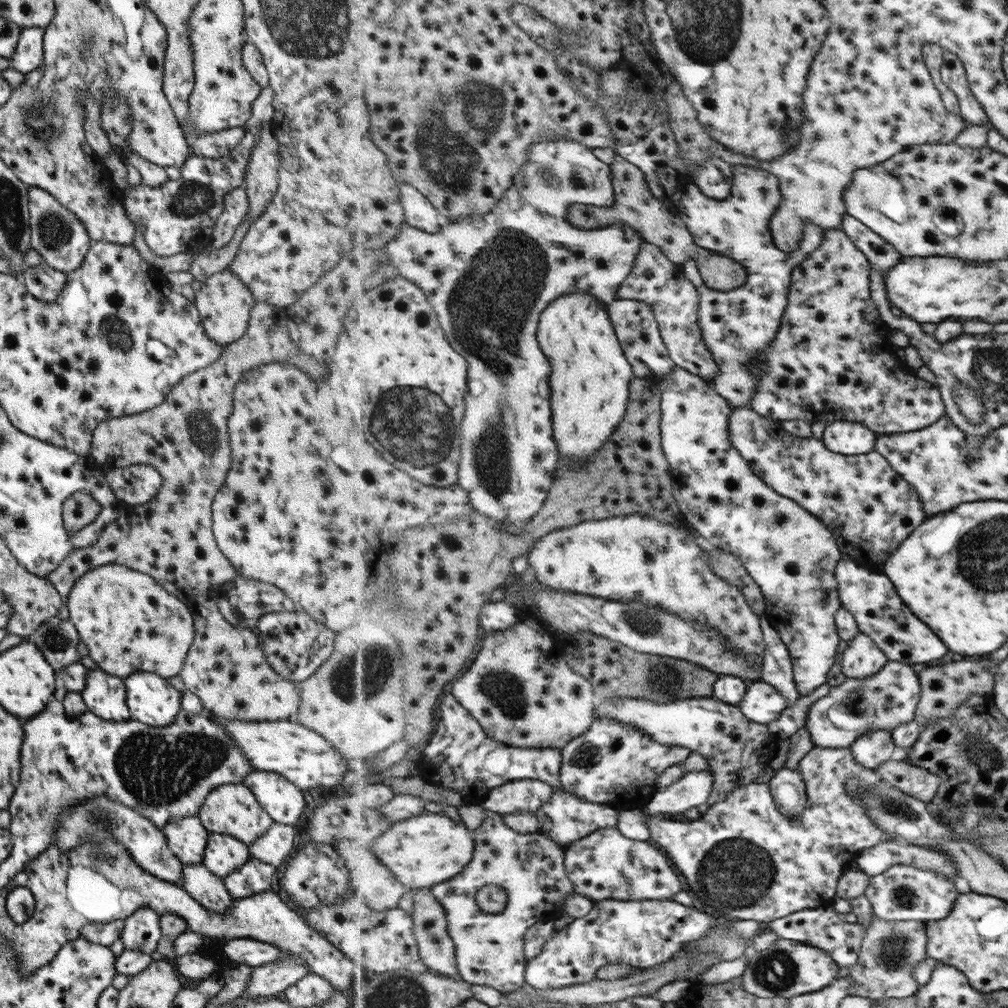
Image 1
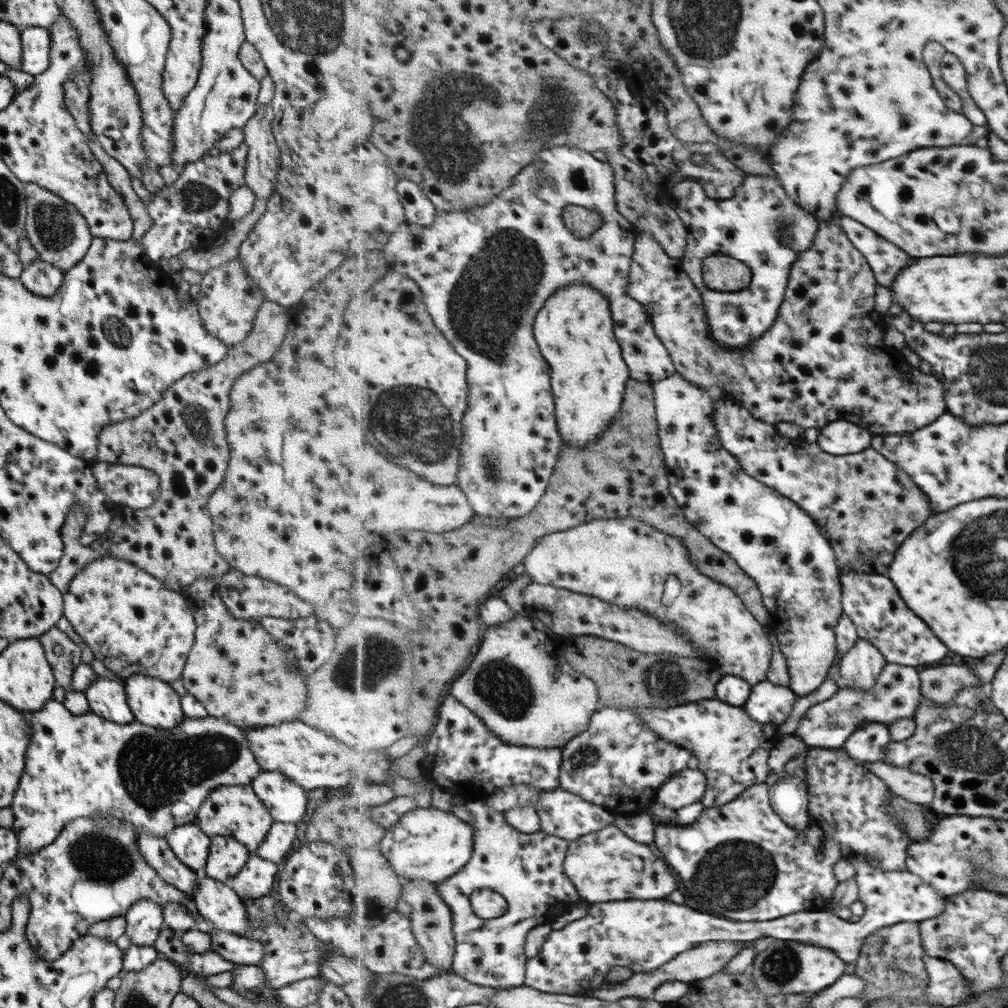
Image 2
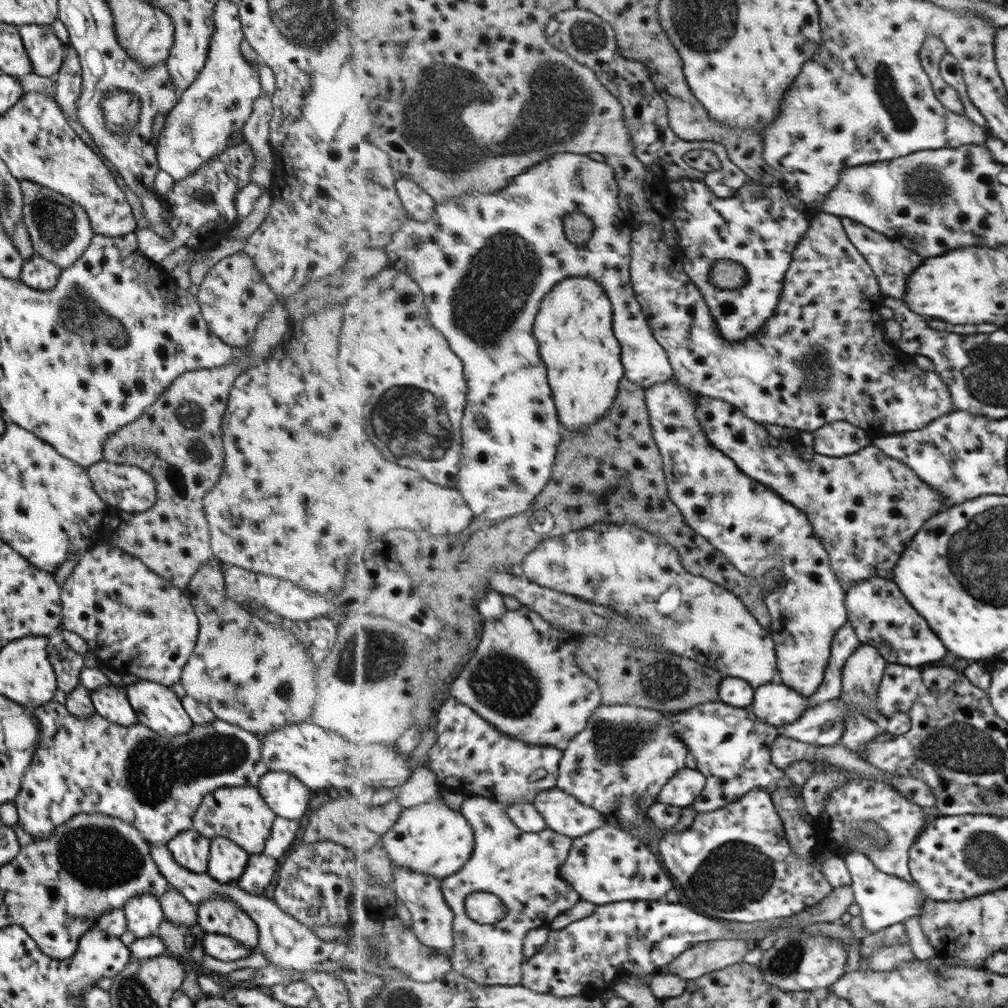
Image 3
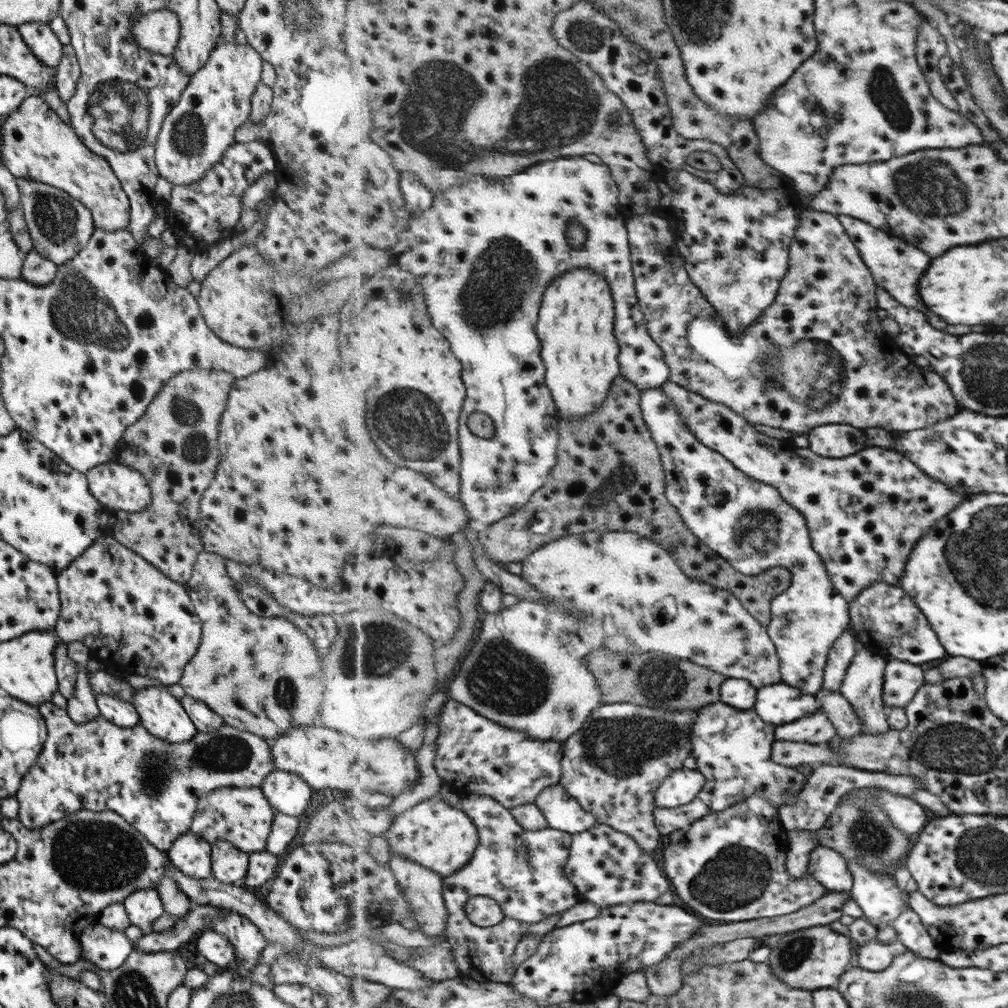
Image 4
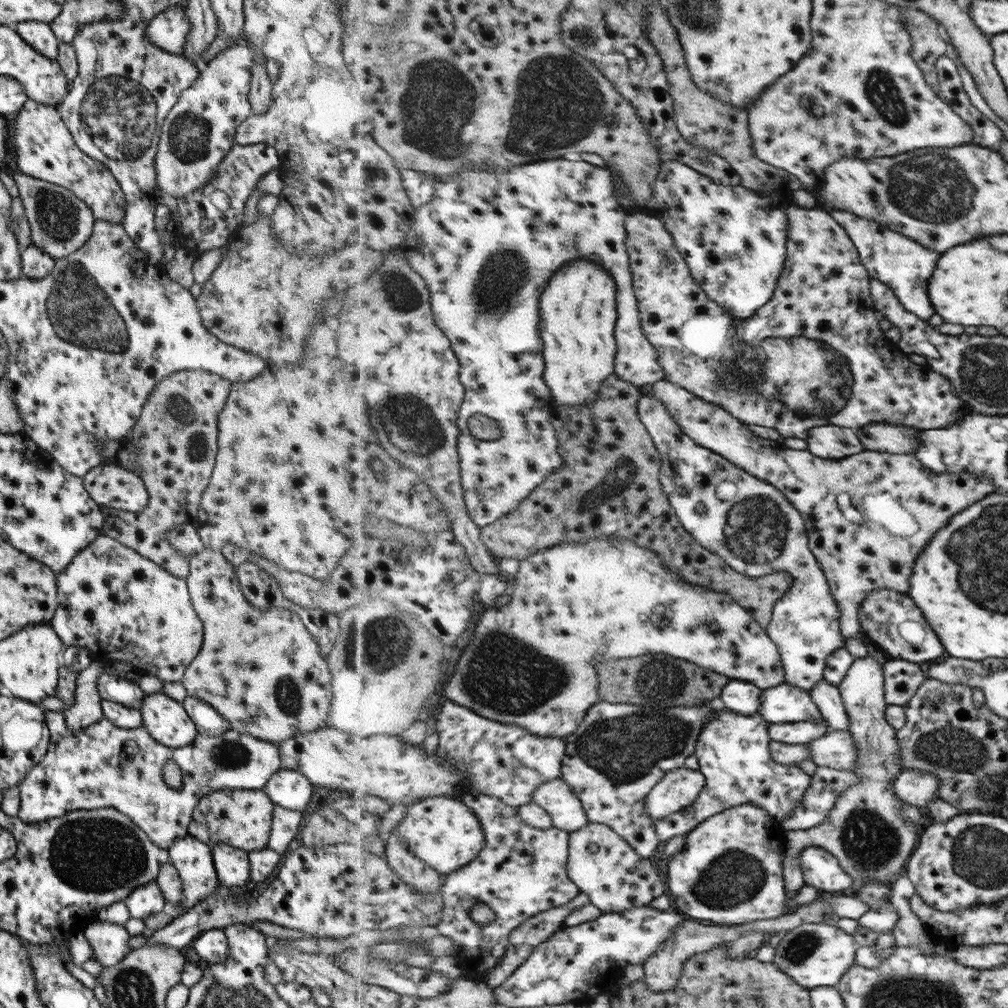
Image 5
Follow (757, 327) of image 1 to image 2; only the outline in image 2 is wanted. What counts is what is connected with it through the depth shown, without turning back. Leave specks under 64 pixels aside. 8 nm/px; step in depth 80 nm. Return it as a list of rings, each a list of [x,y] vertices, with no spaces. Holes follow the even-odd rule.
[[[747,173],[746,179],[738,188],[736,195],[725,200],[709,198],[699,182],[689,179],[676,184],[672,193],[677,201],[675,210],[679,212],[679,216],[687,224],[687,230],[691,232],[687,237],[687,250],[685,250],[684,257],[681,259],[687,274],[702,292],[710,331],[724,347],[732,351],[747,351],[751,343],[761,339],[777,322],[782,304],[786,300],[786,288],[789,286],[790,272],[794,262],[803,251],[811,250],[814,247],[814,240],[817,239],[820,222],[814,214],[801,208],[789,196],[780,180],[772,176],[757,176]],[[786,222],[788,222],[790,233],[794,236],[793,244],[783,244],[781,230]],[[715,254],[733,256],[733,258],[741,260],[741,262],[750,267],[752,270],[752,283],[747,289],[719,292],[709,288],[704,280],[702,261],[705,258],[709,258],[709,256],[715,256]]]

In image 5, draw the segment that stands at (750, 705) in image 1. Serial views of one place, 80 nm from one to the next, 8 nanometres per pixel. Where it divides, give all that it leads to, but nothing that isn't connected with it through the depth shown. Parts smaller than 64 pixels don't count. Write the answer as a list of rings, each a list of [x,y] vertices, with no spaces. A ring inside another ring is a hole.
[[[787,682],[764,691],[759,714],[769,723],[827,722],[810,691]]]

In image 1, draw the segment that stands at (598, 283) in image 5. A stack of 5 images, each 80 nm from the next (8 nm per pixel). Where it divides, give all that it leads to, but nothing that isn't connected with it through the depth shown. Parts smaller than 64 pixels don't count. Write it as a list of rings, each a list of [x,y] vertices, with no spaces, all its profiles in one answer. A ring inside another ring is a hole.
[[[571,293],[567,294],[567,296],[562,296],[559,300],[555,300],[555,304],[551,304],[551,308],[547,308],[547,312],[543,312],[543,316],[541,316],[538,338],[539,344],[543,344],[543,352],[547,352],[547,356],[551,356],[551,364],[553,364],[553,378],[551,378],[553,402],[551,404],[555,408],[555,416],[553,416],[554,431],[559,445],[561,466],[567,466],[567,468],[585,468],[587,462],[595,456],[595,453],[599,453],[599,448],[603,448],[603,445],[613,436],[616,428],[623,423],[630,399],[630,382],[636,377],[635,371],[630,361],[627,360],[626,353],[615,330],[614,322],[610,319],[610,312],[607,310],[604,302],[591,293]]]

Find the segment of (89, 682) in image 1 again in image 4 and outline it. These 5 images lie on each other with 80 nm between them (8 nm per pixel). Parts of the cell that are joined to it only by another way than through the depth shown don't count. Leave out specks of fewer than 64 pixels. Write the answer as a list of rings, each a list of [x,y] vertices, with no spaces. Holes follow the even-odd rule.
[[[96,694],[95,702],[100,715],[117,727],[132,728],[139,719],[134,706],[109,694]]]

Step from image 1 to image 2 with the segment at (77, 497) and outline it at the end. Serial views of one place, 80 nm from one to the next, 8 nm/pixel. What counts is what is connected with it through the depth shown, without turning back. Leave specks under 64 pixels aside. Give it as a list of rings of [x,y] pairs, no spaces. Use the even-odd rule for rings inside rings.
[[[264,301],[255,313],[247,336],[241,342],[230,345],[223,360],[190,375],[182,376],[167,387],[162,392],[161,398],[147,410],[141,411],[133,418],[106,424],[100,430],[100,434],[96,437],[98,446],[95,462],[137,466],[152,471],[159,480],[158,494],[147,509],[131,509],[115,515],[100,540],[89,546],[81,546],[78,541],[80,532],[87,522],[87,513],[78,504],[73,504],[67,511],[65,523],[59,531],[63,543],[62,557],[57,566],[46,575],[59,593],[65,593],[71,578],[83,565],[103,555],[117,557],[134,564],[154,576],[166,588],[184,596],[195,581],[209,580],[209,577],[217,580],[221,575],[226,574],[230,566],[215,550],[206,500],[215,492],[219,482],[223,481],[227,468],[229,456],[227,456],[228,447],[224,431],[224,416],[229,410],[227,398],[232,383],[243,371],[249,371],[255,364],[265,363],[266,360],[273,358],[284,342],[289,319],[288,308],[271,301]]]

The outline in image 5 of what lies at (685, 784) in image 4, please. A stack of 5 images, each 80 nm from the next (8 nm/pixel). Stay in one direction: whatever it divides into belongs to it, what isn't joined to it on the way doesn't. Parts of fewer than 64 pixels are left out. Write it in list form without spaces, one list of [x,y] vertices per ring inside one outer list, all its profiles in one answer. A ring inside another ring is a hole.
[[[691,768],[669,771],[659,779],[646,800],[646,812],[655,820],[690,807],[706,787],[706,776]]]

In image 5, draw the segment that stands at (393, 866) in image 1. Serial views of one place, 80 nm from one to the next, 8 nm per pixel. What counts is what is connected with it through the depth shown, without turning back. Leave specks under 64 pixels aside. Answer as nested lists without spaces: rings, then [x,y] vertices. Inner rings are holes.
[[[431,796],[409,805],[406,817],[392,829],[404,838],[410,851],[443,876],[471,864],[486,847],[486,832],[478,814],[458,797]]]

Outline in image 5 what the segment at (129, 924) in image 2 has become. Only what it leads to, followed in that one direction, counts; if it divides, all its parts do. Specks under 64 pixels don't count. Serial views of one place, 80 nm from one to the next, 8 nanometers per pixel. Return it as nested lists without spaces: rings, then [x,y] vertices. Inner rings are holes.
[[[155,881],[134,888],[123,900],[131,918],[143,920],[167,908]]]

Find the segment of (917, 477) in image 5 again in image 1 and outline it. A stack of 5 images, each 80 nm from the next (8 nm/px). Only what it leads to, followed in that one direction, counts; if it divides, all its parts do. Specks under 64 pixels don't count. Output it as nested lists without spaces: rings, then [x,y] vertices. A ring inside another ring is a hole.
[[[734,407],[728,427],[732,444],[743,454],[751,471],[763,478],[777,493],[796,500],[811,515],[821,519],[825,527],[835,533],[840,552],[859,565],[871,569],[875,567],[875,572],[883,572],[883,564],[888,562],[892,552],[927,518],[922,498],[909,482],[899,476],[882,453],[873,451],[846,456],[832,452],[822,439],[793,436],[783,428],[782,421],[761,416],[750,407]]]

